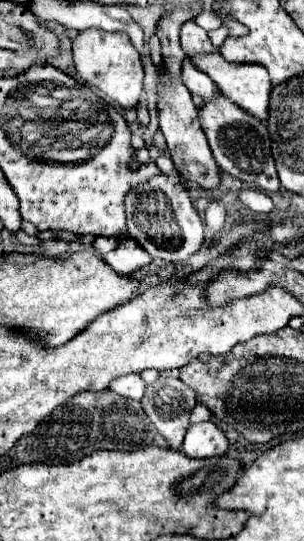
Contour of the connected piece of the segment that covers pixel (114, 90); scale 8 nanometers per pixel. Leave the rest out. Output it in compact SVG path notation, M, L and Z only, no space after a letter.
M102 29L80 31L78 37L74 39L72 55L74 55L78 77L98 87L102 93L112 97L124 109L138 105L144 89L142 87L144 67L142 67L140 53L134 49L134 45L130 45L130 39L124 33L102 33Z

